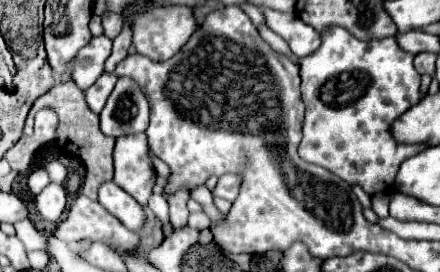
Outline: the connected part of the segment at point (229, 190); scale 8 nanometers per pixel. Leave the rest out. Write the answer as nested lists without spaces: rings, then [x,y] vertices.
[[[224,174],[224,176],[220,176],[216,188],[212,190],[212,196],[234,202],[238,196],[238,188],[240,188],[240,178],[236,174]]]

